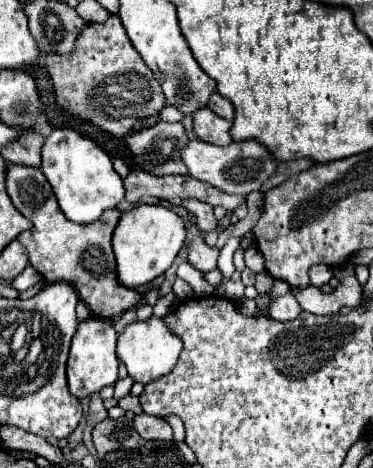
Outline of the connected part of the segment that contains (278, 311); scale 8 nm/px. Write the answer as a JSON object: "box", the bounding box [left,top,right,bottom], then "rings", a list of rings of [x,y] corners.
{"box":[268,293,302,321],"rings":[[[292,293],[276,297],[274,301],[270,301],[270,307],[268,307],[268,317],[276,319],[276,321],[290,321],[290,319],[298,317],[300,313],[302,313],[302,307]]]}

